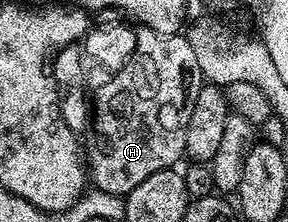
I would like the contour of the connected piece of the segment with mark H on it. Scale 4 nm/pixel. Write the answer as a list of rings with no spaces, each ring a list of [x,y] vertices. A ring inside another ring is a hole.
[[[144,27],[138,28],[137,42],[135,43],[134,54],[131,55],[129,62],[119,71],[114,72],[109,78],[97,89],[97,98],[91,101],[91,129],[97,134],[93,137],[93,146],[87,149],[87,177],[90,182],[98,190],[109,192],[113,196],[124,198],[135,187],[139,187],[139,183],[143,183],[143,179],[148,179],[151,175],[155,175],[155,171],[163,171],[164,169],[174,168],[180,157],[186,156],[185,140],[187,139],[187,119],[191,119],[191,107],[195,107],[195,95],[199,95],[203,84],[203,76],[199,69],[198,60],[195,59],[194,48],[188,43],[188,39],[184,32],[172,33],[171,35],[163,35],[154,29]]]

